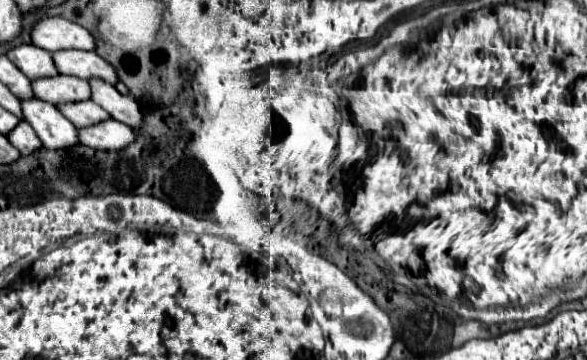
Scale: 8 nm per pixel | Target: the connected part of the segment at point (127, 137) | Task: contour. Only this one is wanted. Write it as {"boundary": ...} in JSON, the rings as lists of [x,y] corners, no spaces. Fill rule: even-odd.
{"boundary":[[[106,118],[96,124],[78,128],[78,138],[82,144],[100,150],[122,150],[122,146],[128,146],[134,140],[134,132],[130,126],[114,118]]]}

